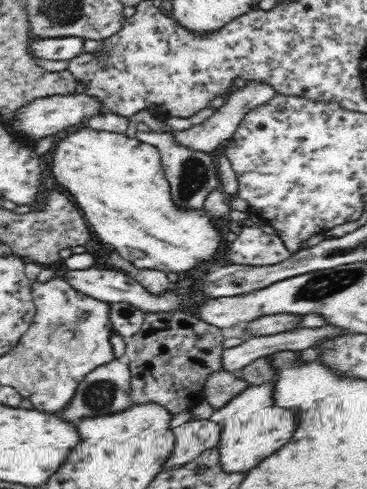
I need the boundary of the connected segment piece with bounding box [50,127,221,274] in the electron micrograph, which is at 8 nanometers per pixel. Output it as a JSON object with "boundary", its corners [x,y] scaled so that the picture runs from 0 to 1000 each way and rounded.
{"boundary":[[[245,260],[210,266],[202,262],[191,264],[174,282],[150,290],[147,311],[142,311],[139,344],[142,358],[136,372],[150,374],[158,384],[180,389],[180,393],[196,401],[196,409],[202,409],[202,413],[213,417],[213,425],[229,434],[229,446],[234,446],[245,470],[262,474],[272,485],[272,491],[311,503],[324,524],[332,530],[346,532],[349,538],[360,538],[371,552],[436,552],[450,558],[480,556],[482,560],[507,558],[515,552],[526,552],[542,540],[578,536],[583,524],[594,524],[589,513],[594,499],[599,499],[602,493],[599,472],[594,472],[553,425],[545,425],[545,429],[534,429],[531,425],[493,429],[493,425],[482,423],[482,417],[469,413],[460,372],[452,368],[439,333],[439,315],[425,299],[403,294],[401,290],[387,290],[371,280],[349,280],[341,272],[327,274],[319,270],[262,268]]]}

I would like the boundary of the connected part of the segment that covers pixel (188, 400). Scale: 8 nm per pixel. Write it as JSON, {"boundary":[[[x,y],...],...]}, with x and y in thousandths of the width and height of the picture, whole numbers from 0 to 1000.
{"boundary":[[[414,638],[392,640],[381,675],[343,691],[346,708],[335,736],[354,755],[354,822],[349,834],[368,826],[436,824],[474,849],[501,838],[523,838],[553,820],[548,804],[561,773],[599,757],[599,728],[610,720],[605,673],[507,638]]]}

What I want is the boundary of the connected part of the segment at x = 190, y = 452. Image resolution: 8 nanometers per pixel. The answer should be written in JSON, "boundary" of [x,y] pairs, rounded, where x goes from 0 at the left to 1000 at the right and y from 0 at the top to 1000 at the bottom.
{"boundary":[[[518,857],[469,877],[474,885],[474,920],[463,937],[447,945],[441,963],[493,955],[559,920],[594,912],[605,869],[572,857]]]}

